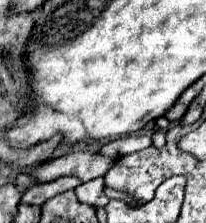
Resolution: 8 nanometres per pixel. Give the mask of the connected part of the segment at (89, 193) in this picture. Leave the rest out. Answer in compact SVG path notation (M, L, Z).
M99 177L99 179L93 179L93 181L87 181L87 183L81 183L75 193L79 197L81 203L87 203L87 205L93 205L93 207L105 207L105 203L109 201L103 193L105 189L105 181Z

